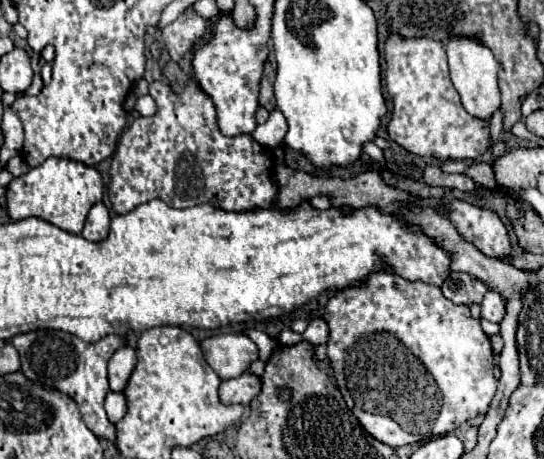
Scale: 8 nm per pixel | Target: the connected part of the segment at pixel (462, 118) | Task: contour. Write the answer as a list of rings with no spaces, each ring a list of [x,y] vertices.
[[[389,34],[385,42],[385,60],[387,60],[385,86],[393,102],[391,120],[387,124],[387,134],[391,140],[395,140],[399,146],[403,146],[413,154],[433,156],[439,160],[473,162],[491,148],[493,142],[489,136],[489,120],[477,120],[475,116],[469,116],[469,112],[465,112],[461,104],[457,90],[453,88],[443,42],[431,40],[431,38],[403,38],[397,34]]]

